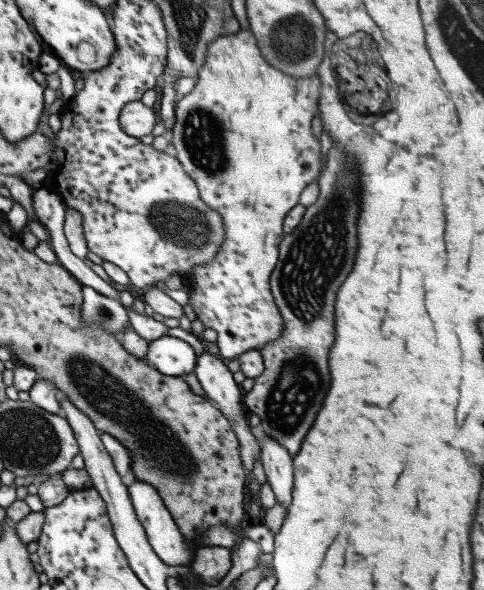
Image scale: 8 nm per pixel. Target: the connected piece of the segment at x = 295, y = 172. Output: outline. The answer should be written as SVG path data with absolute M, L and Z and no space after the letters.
M241 29L233 34L217 37L213 42L207 44L203 64L198 68L196 74L196 81L193 88L182 98L174 104L175 108L175 122L173 122L170 130L169 140L171 142L172 155L179 161L183 170L194 180L197 185L199 196L201 200L209 206L210 209L215 209L222 220L224 230L224 241L219 248L217 255L213 260L206 262L206 264L196 264L194 268L190 268L191 284L182 284L180 290L172 290L168 295L179 304L189 306L206 329L209 327L217 333L217 340L215 342L218 347L218 356L224 361L235 358L238 354L246 350L259 349L266 343L275 340L282 331L283 323L279 316L279 311L275 304L273 304L273 297L270 293L269 277L275 263L278 259L278 244L284 237L282 231L282 220L284 216L298 203L299 194L301 190L307 186L320 172L321 153L319 153L319 141L316 139L314 132L311 130L312 120L317 113L319 89L321 88L321 81L318 74L313 73L311 76L305 78L294 77L287 73L281 72L274 66L271 66L259 54L259 48L255 42L253 33L247 29Z

